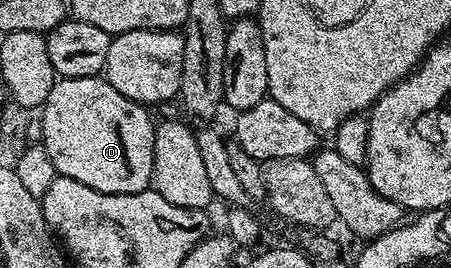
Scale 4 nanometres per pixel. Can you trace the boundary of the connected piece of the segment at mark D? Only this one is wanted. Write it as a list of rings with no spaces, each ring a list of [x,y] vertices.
[[[90,75],[80,79],[60,78],[53,85],[46,103],[41,108],[43,119],[43,140],[50,166],[58,174],[81,181],[89,189],[106,195],[132,195],[148,190],[153,183],[153,141],[156,124],[142,103],[135,103],[129,97],[117,93],[106,78]]]

